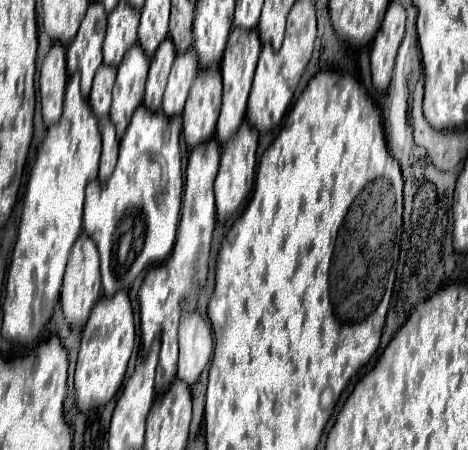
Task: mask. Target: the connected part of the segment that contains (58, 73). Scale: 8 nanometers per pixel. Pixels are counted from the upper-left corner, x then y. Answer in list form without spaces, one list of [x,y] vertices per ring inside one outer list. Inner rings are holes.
[[[55,42],[45,56],[39,72],[39,94],[43,122],[55,124],[61,118],[63,94],[67,84],[67,66],[65,66],[65,46]]]

